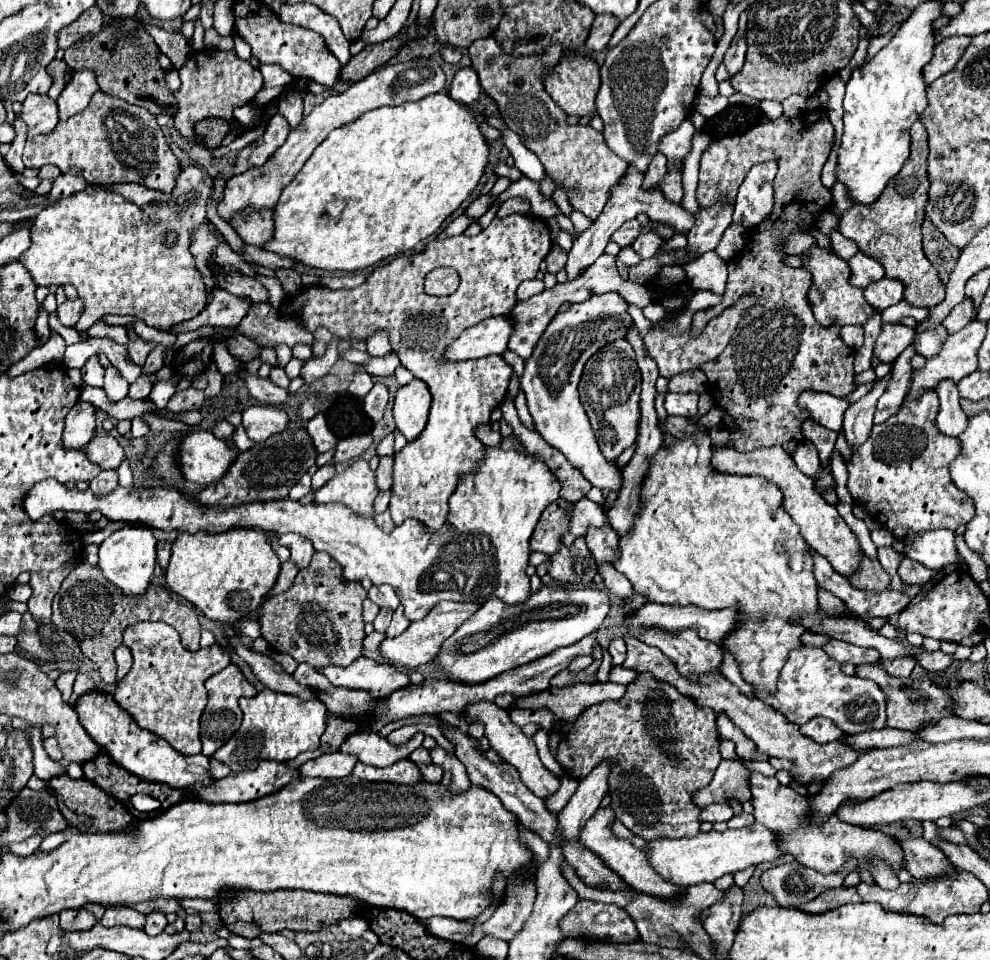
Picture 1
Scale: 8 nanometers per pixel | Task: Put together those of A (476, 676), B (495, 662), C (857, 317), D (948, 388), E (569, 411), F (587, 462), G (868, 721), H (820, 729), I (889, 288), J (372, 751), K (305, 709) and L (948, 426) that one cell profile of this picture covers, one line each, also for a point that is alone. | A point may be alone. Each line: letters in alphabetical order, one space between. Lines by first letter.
A B
C
D L
E F
G
H
I
J
K

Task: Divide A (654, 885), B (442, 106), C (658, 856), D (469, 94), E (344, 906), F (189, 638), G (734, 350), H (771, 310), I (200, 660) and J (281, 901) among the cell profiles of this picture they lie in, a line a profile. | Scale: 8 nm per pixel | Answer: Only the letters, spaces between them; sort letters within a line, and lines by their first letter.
A
B
C
D
E J
F
G H
I

